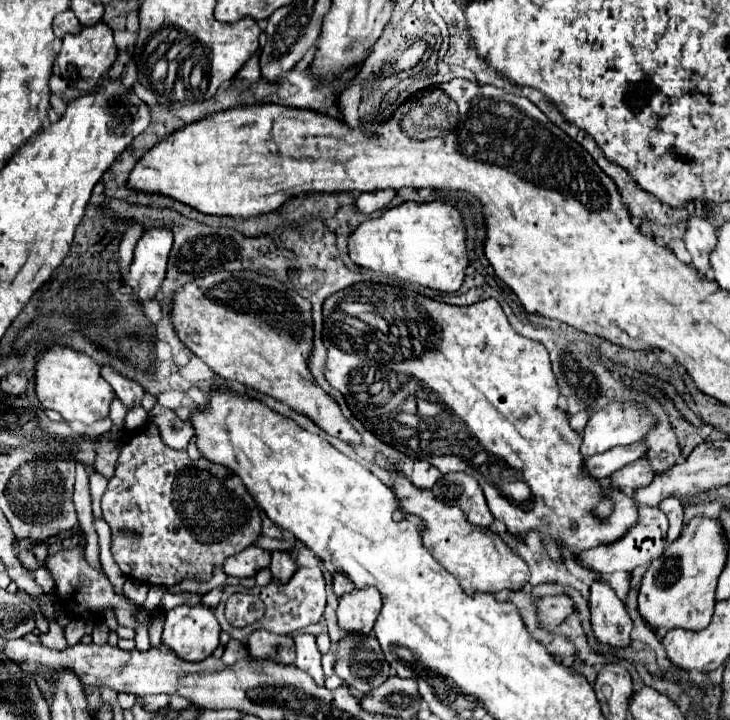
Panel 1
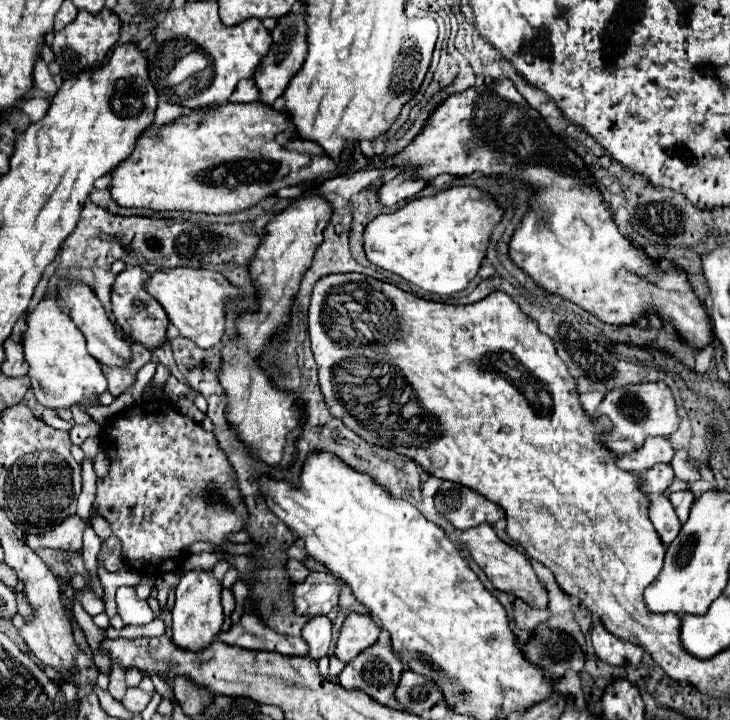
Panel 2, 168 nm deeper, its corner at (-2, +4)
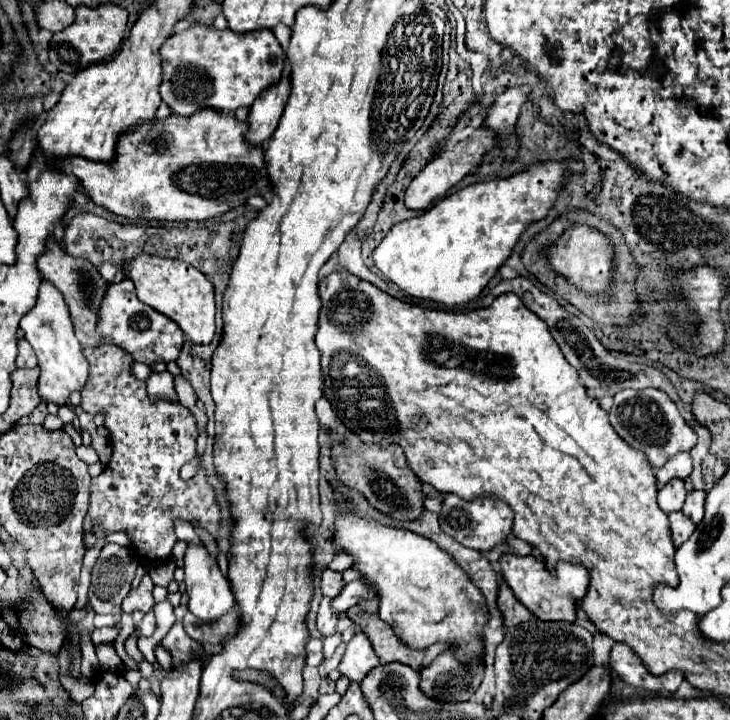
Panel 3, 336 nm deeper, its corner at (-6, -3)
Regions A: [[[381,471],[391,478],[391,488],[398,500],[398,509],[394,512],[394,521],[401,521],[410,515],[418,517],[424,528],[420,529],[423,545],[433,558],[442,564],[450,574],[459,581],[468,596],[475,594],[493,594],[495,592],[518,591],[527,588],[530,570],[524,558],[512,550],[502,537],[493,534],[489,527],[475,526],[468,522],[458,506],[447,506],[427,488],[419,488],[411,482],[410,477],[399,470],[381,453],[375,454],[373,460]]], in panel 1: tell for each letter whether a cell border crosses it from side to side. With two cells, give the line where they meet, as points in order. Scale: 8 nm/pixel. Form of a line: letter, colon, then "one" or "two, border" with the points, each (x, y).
A: one

